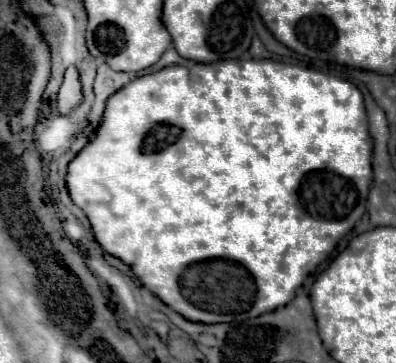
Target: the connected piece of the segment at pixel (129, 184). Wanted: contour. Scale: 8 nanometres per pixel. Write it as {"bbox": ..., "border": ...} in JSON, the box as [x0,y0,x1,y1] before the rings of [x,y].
{"bbox":[66,59,374,323],"border":[[[273,59],[192,63],[192,67],[170,65],[162,71],[134,79],[128,83],[128,87],[122,87],[116,95],[112,95],[112,99],[108,99],[104,123],[98,127],[94,139],[68,165],[66,185],[72,201],[86,213],[100,247],[130,265],[134,275],[148,291],[152,291],[170,309],[188,321],[234,323],[256,319],[268,311],[274,311],[276,307],[288,305],[304,279],[322,261],[326,261],[338,247],[338,241],[354,229],[354,225],[366,213],[366,201],[374,177],[372,153],[374,141],[368,131],[368,115],[364,109],[362,93],[356,89],[356,85],[328,72],[307,66],[288,65]]]}

